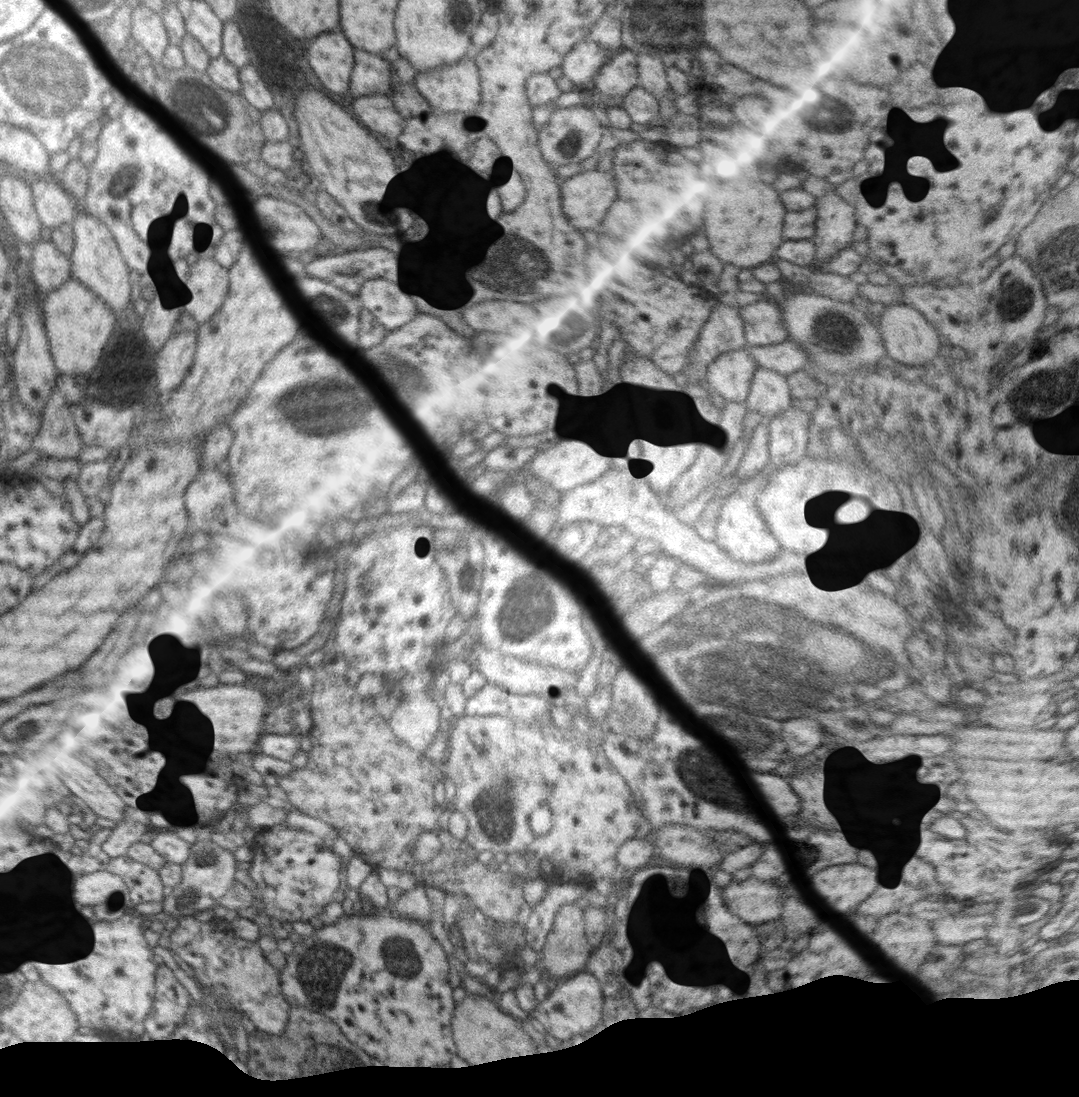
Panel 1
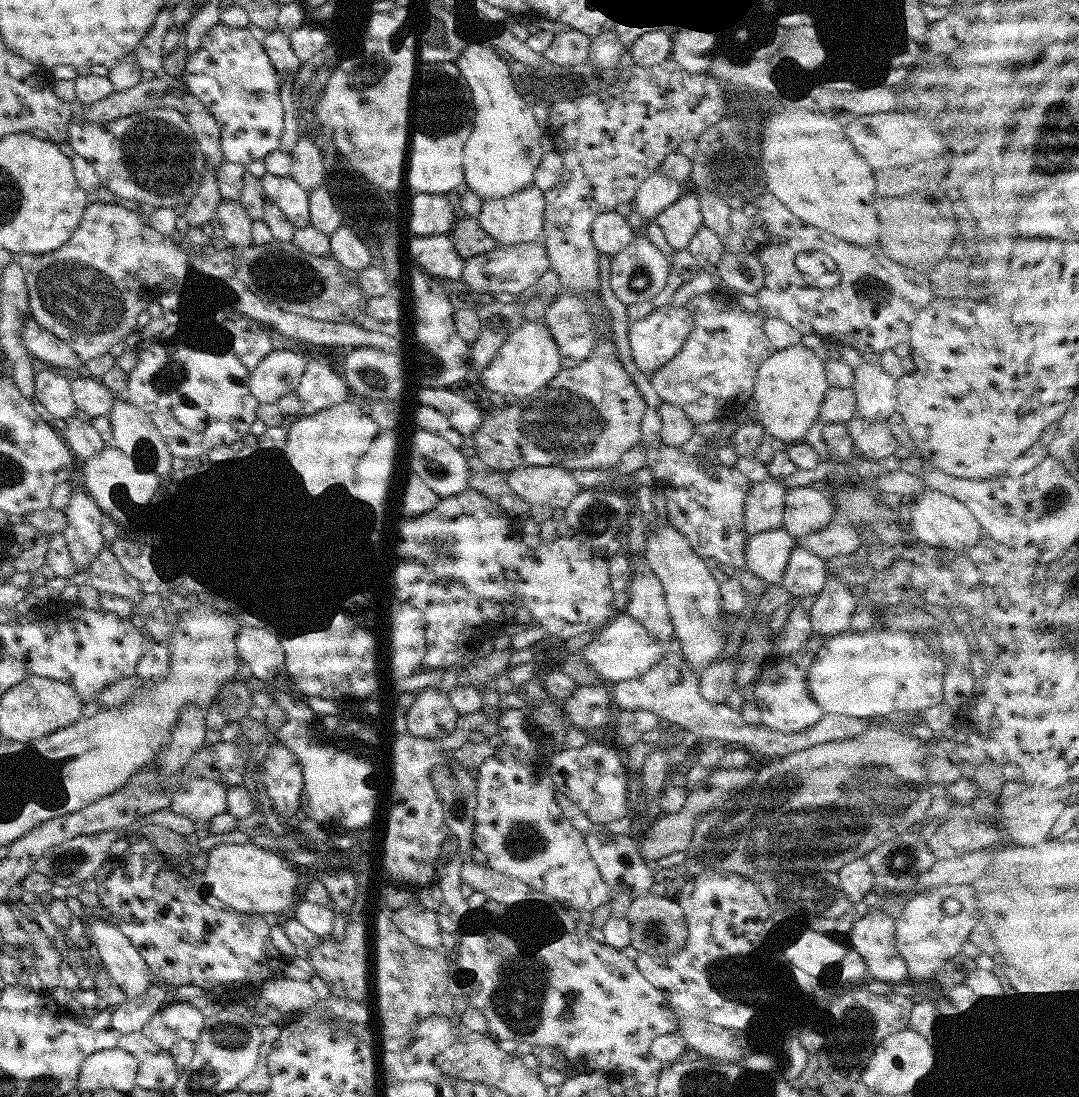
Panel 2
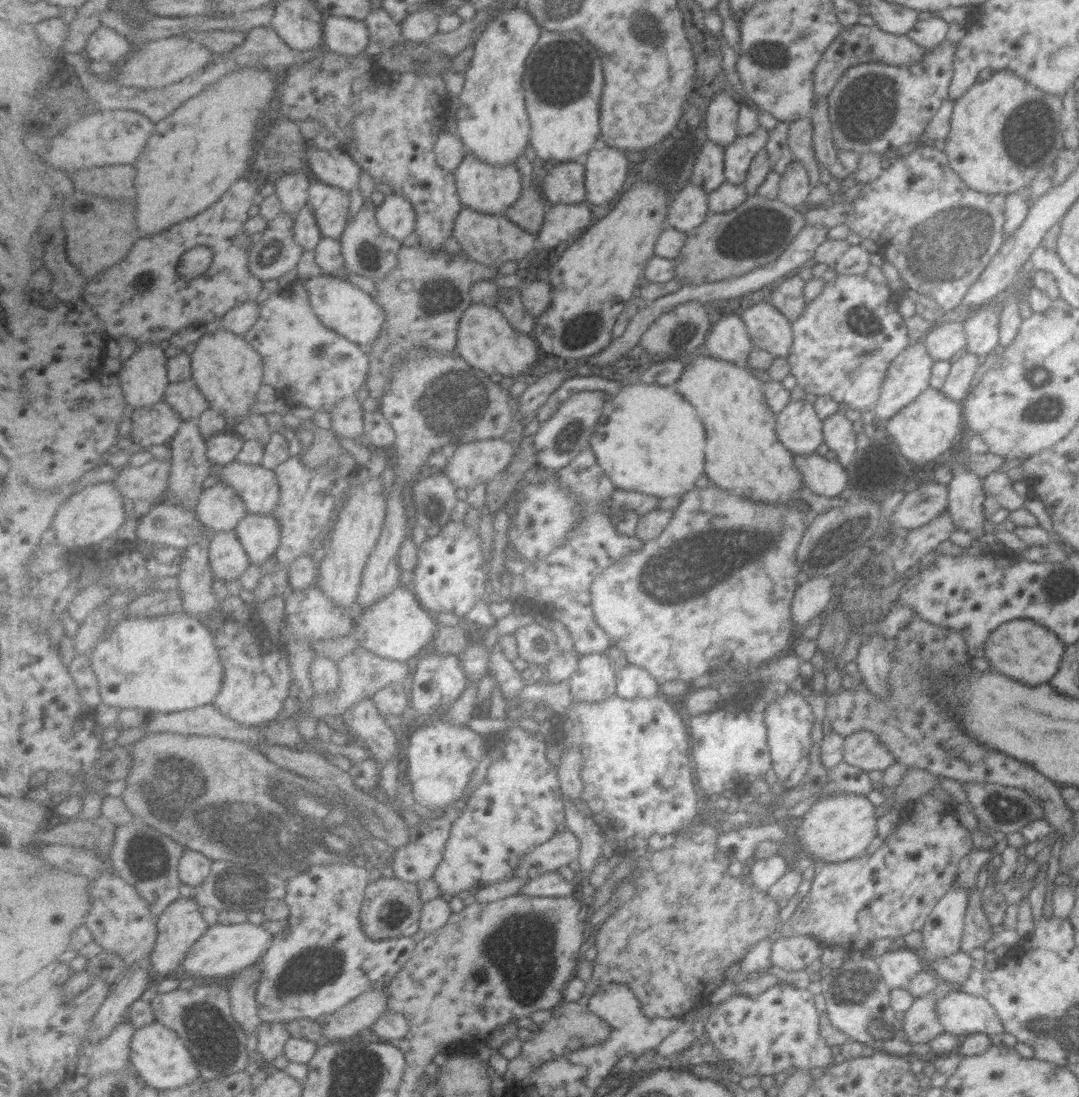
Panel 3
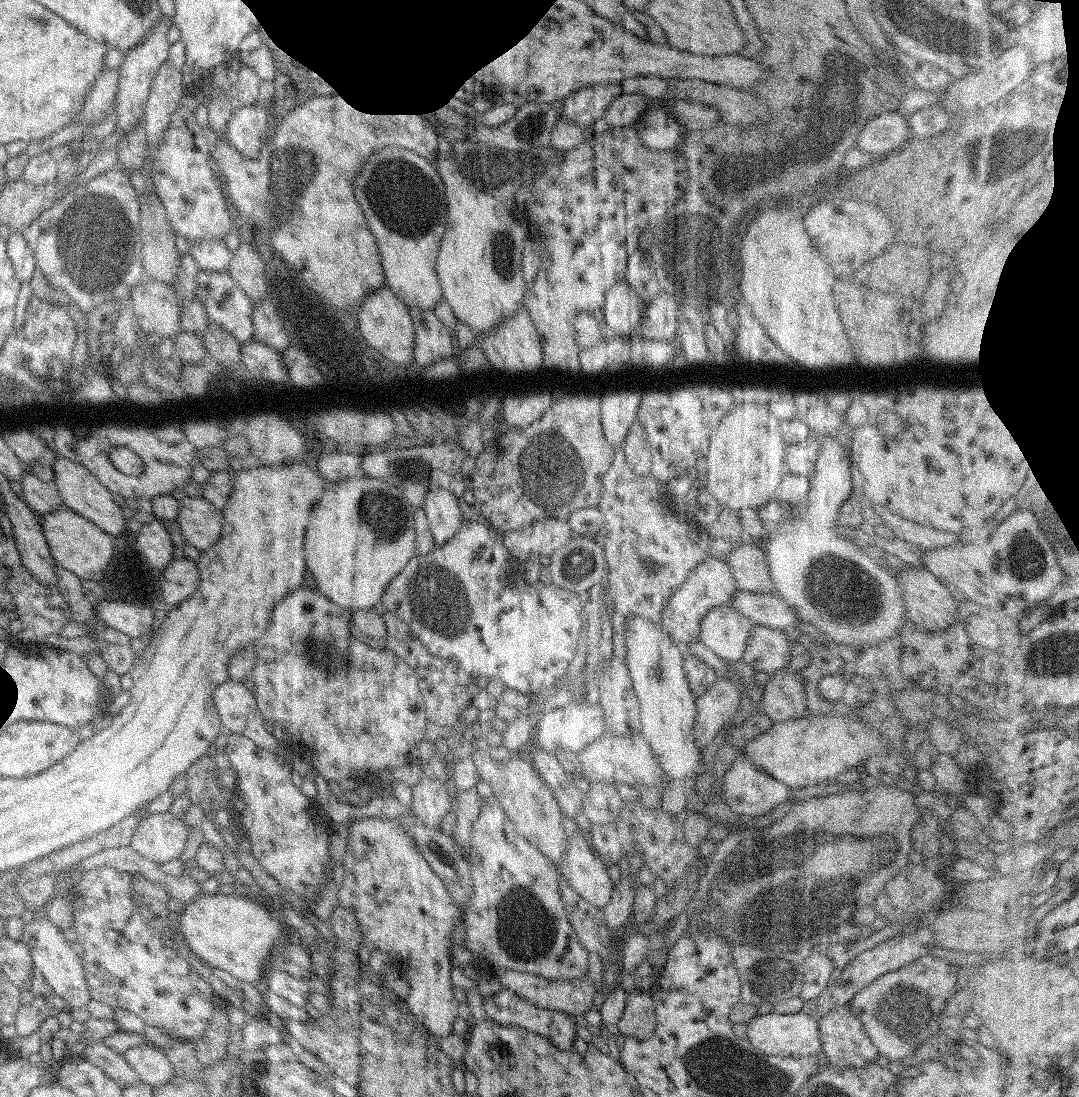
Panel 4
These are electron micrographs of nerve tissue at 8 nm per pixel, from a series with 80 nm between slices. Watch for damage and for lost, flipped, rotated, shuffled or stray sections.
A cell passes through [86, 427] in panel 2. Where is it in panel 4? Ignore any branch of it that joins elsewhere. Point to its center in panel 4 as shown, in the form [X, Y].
[39, 495]

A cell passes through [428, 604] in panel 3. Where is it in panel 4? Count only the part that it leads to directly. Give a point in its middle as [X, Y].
[466, 599]

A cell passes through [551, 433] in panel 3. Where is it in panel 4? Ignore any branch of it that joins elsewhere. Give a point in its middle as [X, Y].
[445, 513]

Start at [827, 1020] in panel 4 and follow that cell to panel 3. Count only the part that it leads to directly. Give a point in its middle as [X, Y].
[178, 926]

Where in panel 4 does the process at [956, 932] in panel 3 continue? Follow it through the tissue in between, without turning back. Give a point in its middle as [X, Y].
[51, 955]

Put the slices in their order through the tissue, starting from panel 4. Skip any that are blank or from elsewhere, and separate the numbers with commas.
4, 1, 2, 3

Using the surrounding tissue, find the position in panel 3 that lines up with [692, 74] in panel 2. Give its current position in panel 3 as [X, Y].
[303, 60]

